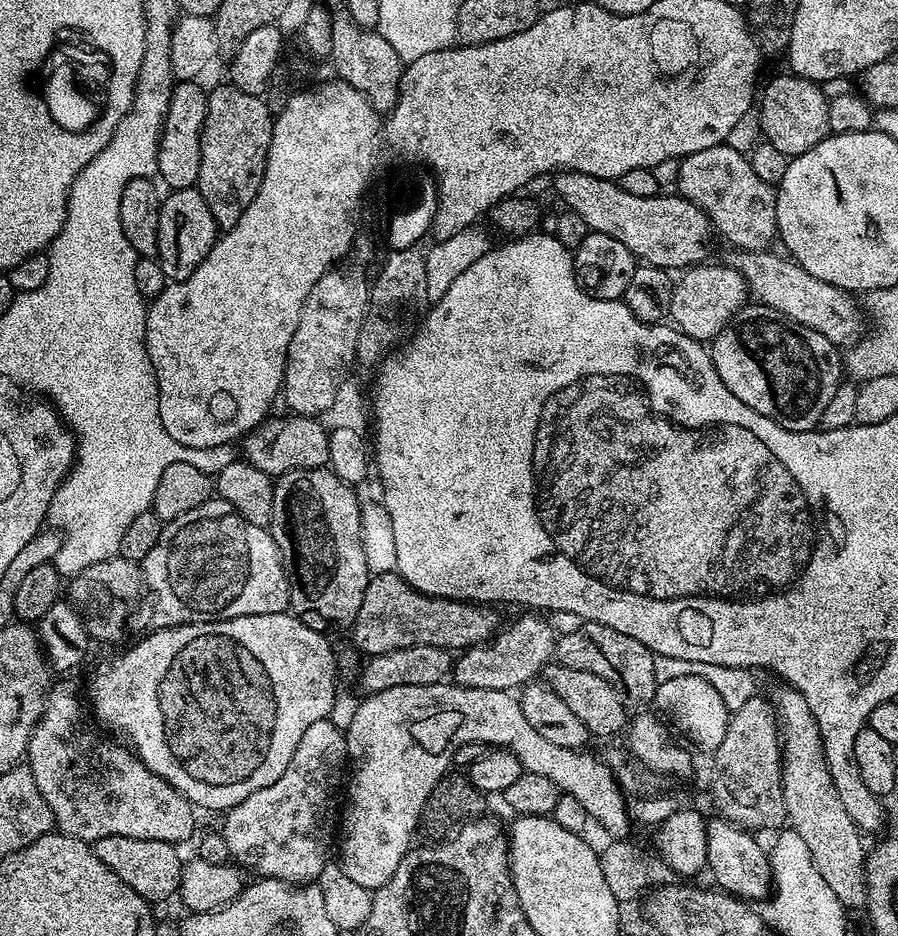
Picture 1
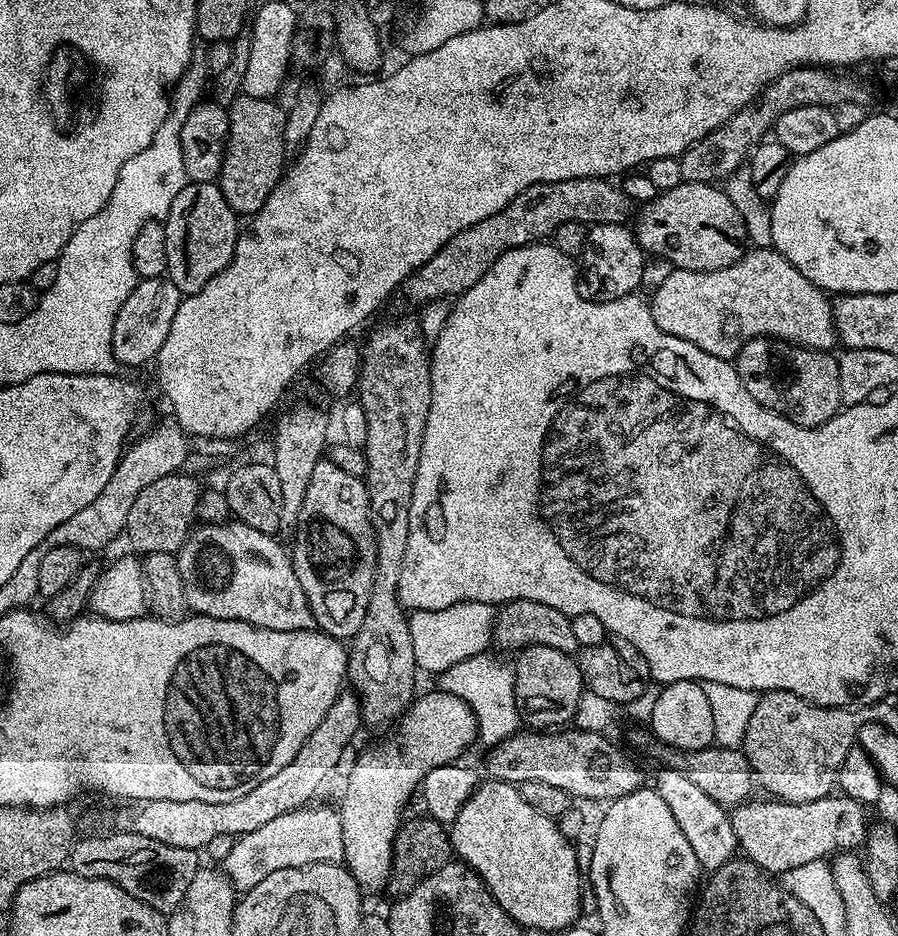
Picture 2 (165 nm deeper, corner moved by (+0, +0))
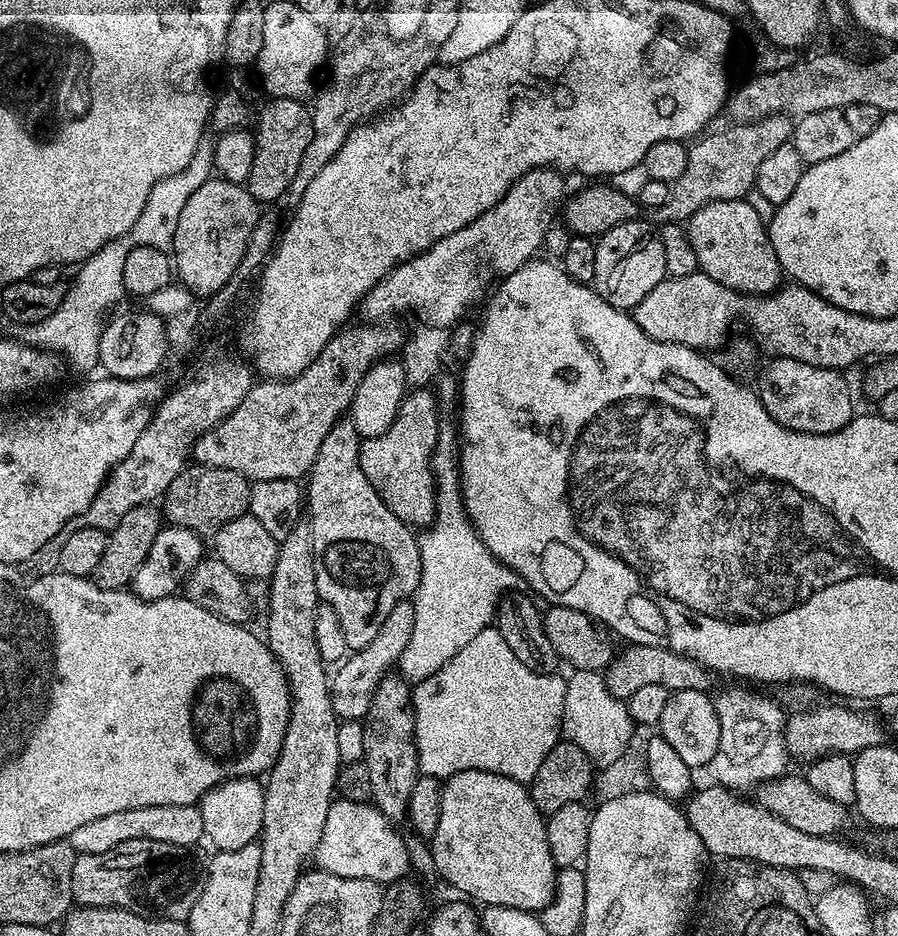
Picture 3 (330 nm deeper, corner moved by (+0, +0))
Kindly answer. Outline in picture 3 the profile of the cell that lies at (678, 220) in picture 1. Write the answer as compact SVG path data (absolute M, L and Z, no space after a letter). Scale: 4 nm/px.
M747 199L710 202L698 209L693 216L688 217L686 231L690 238L690 246L694 246L694 254L698 254L699 271L714 278L714 282L727 288L733 288L736 292L752 296L767 296L768 293L781 287L782 269L774 254L774 246L768 237L765 217L760 217L759 210L748 203Z

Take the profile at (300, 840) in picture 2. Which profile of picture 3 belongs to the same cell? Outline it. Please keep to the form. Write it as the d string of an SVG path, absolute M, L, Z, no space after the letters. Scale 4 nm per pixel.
M333 799L326 824L322 826L322 838L318 838L314 864L321 872L329 872L342 878L362 878L387 886L403 880L410 872L408 840L395 832L393 821L388 820L373 803L355 804L352 800Z

